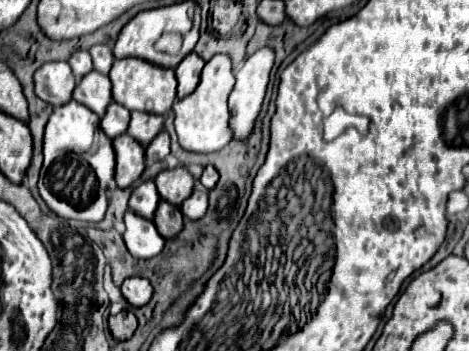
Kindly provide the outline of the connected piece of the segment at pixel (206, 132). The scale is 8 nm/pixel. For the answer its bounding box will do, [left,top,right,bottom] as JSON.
[174,54,234,152]

